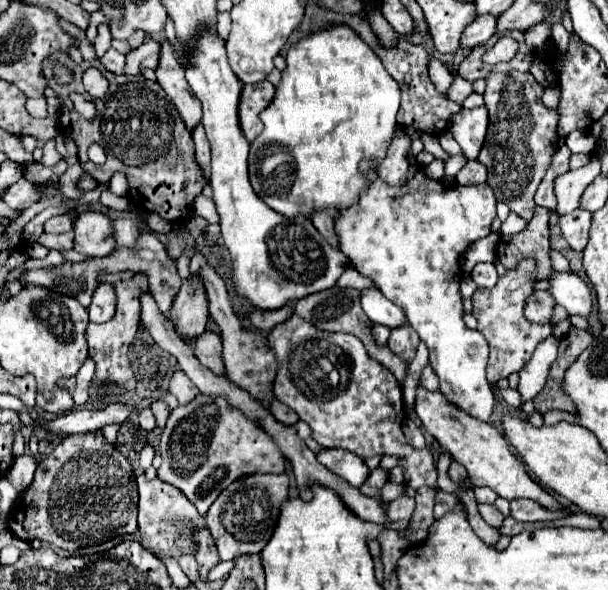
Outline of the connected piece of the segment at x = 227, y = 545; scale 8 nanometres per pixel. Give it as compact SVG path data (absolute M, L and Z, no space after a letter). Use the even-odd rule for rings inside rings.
M252 473L246 477L236 479L234 483L228 485L220 493L220 497L212 503L212 507L206 513L206 527L210 529L220 559L236 559L242 555L250 553L260 553L266 543L270 541L278 517L280 517L280 507L288 499L288 475L270 475L270 473ZM264 533L266 533L266 543L264 543Z

